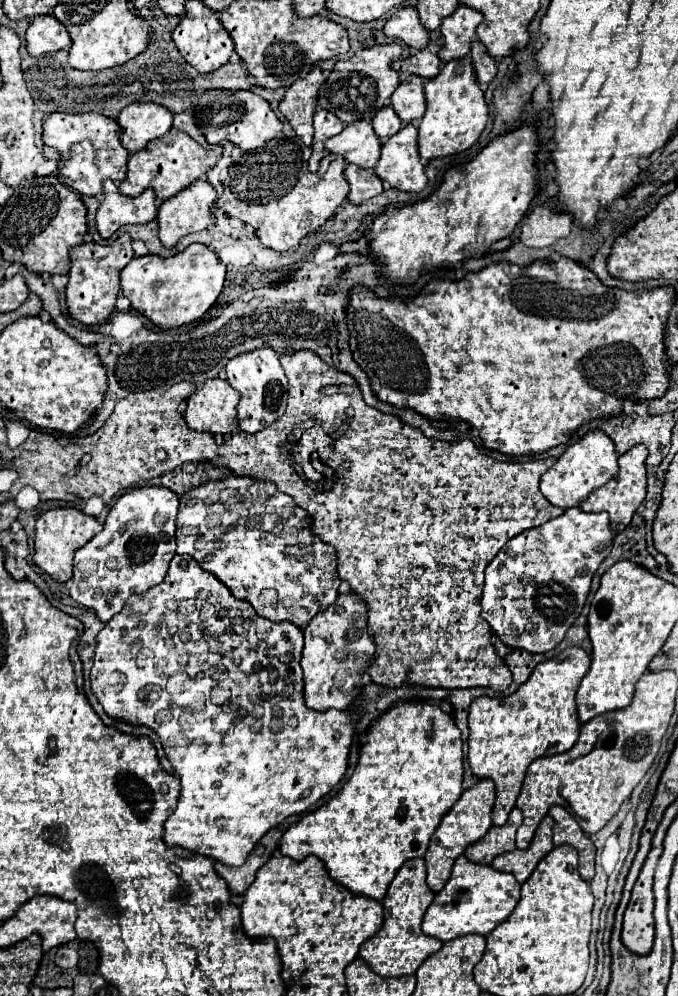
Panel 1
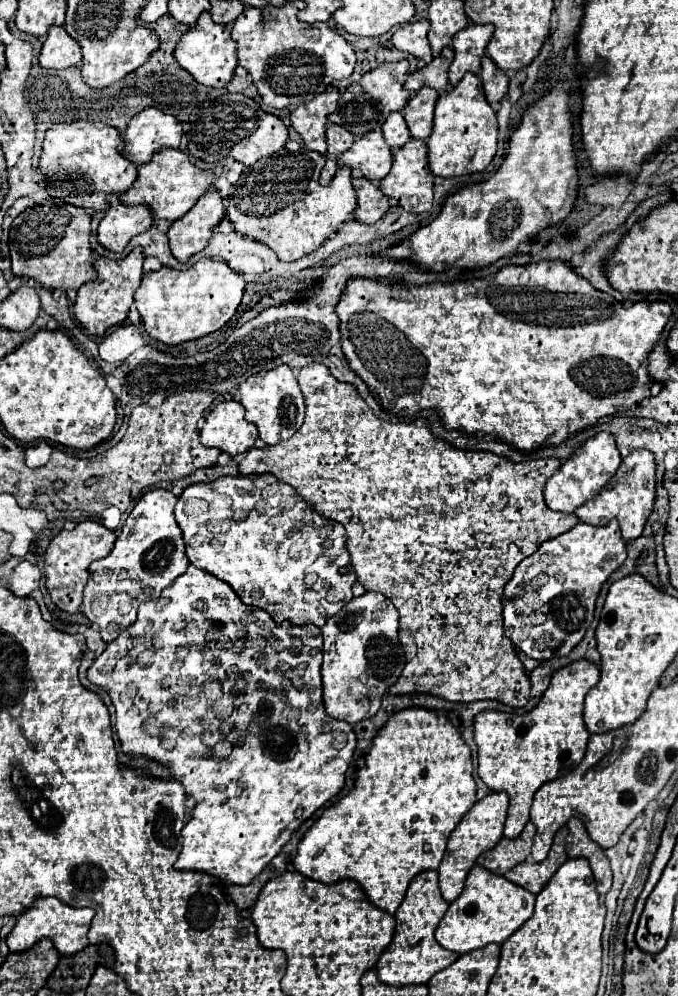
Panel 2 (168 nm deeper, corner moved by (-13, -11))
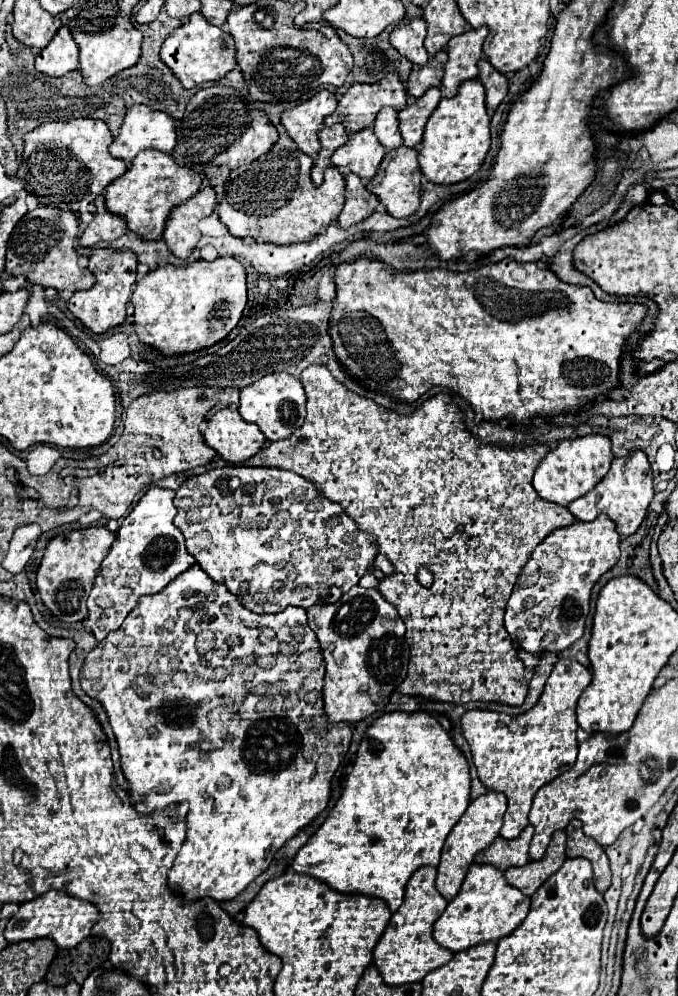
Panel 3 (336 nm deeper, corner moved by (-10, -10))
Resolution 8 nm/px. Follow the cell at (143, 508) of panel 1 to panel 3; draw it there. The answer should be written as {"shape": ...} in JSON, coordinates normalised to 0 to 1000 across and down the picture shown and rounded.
{"shape":[[[220,490],[170,534],[170,544],[152,562],[137,592],[128,600],[128,627],[134,629],[143,645],[155,643],[161,635],[170,635],[181,627],[184,618],[205,606],[208,598],[235,594],[288,566],[288,560],[282,560],[273,550],[267,532],[255,526],[261,516],[255,498],[255,492]]]}

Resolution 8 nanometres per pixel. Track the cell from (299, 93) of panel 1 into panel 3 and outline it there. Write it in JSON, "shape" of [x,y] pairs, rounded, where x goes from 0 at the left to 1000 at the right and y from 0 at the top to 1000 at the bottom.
{"shape":[[[473,90],[459,100],[420,110],[414,114],[414,124],[420,127],[423,135],[435,141],[438,149],[450,153],[459,159],[468,159],[473,151],[473,143],[468,139],[468,133],[479,127],[476,118],[482,114],[491,114],[497,108],[494,94]]]}

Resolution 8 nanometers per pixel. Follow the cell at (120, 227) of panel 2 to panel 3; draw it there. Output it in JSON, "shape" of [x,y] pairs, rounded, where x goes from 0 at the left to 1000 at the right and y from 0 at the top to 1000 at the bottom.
{"shape":[[[152,197],[140,199],[140,207],[143,207],[140,219],[117,239],[119,247],[140,247],[146,243],[167,243],[167,241],[178,239],[181,235],[187,235],[184,219],[173,217],[173,215],[164,215],[155,209],[155,199]]]}

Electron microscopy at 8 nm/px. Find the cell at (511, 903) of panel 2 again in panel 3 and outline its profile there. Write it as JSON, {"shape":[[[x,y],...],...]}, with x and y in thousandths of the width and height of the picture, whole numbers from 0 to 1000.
{"shape":[[[698,867],[686,880],[677,898],[659,908],[656,916],[639,930],[639,942],[647,950],[680,956],[718,944],[736,944],[754,938],[780,918],[780,900],[751,890],[742,876],[721,867]]]}

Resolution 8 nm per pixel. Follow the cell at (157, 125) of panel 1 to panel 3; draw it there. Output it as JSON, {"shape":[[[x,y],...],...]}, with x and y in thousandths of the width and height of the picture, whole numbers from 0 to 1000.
{"shape":[[[196,106],[184,114],[178,133],[161,147],[161,153],[190,167],[217,149],[249,155],[258,149],[258,124],[243,112],[223,110],[220,106]]]}

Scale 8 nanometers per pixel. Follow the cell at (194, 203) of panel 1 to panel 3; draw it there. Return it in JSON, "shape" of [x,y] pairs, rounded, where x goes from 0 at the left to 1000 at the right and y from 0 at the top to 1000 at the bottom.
{"shape":[[[302,187],[282,201],[270,203],[252,213],[252,219],[246,221],[240,231],[240,239],[246,241],[252,255],[258,255],[261,259],[282,257],[296,239],[294,223],[305,219],[317,209],[317,191],[311,187]]]}

